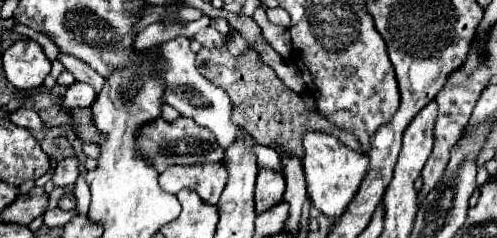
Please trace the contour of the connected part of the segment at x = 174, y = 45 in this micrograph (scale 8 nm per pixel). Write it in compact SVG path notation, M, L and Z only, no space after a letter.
M174 38L170 42L164 42L160 48L160 54L162 54L160 62L156 64L158 74L168 84L166 92L164 92L164 102L174 106L184 118L192 118L192 120L196 120L198 126L214 132L220 146L228 148L236 140L238 130L240 130L230 118L230 114L232 114L230 98L222 88L214 86L210 80L206 80L196 70L196 54L190 50L190 40L188 38Z

